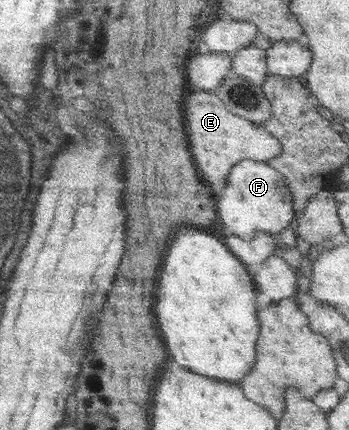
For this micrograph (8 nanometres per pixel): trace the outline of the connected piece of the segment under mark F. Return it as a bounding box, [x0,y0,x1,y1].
[218,159,297,241]

